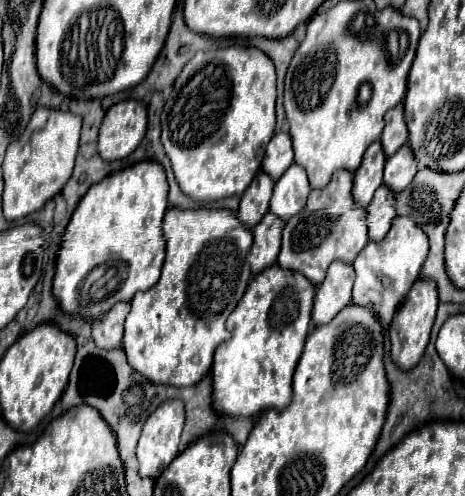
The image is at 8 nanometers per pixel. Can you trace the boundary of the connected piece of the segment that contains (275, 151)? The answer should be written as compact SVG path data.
M278 132L272 136L272 140L266 146L266 156L262 160L262 170L272 176L272 180L278 180L286 168L294 162L292 152L292 138L288 132Z

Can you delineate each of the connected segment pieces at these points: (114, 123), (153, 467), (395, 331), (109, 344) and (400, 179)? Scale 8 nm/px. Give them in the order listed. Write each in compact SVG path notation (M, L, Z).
M124 100L114 104L100 126L98 154L104 160L120 160L136 150L144 138L148 122L146 106L138 100Z
M182 400L162 402L142 428L138 442L140 476L156 478L176 458L178 442L184 428L184 404Z
M418 278L414 286L410 288L404 304L398 308L394 314L394 320L390 324L390 342L392 342L392 360L398 368L410 370L418 364L422 358L426 344L430 340L430 330L436 318L436 308L438 308L438 298L436 298L436 282L428 282L428 278Z
M120 302L108 310L108 314L102 314L102 318L96 318L92 322L92 338L96 346L110 350L118 348L122 344L124 334L124 320L130 312L130 302Z
M404 144L386 162L388 164L384 166L384 184L388 184L388 188L392 192L402 192L416 176L418 162L416 162L416 156L412 154L412 148L408 144Z

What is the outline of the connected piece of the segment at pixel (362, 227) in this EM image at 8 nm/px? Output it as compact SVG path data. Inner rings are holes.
M336 170L332 182L324 190L312 190L306 208L292 216L282 230L282 250L278 254L278 264L284 268L300 270L314 286L318 286L332 260L342 260L346 264L354 262L360 250L368 244L366 210L358 208L352 198L354 176L348 170Z

